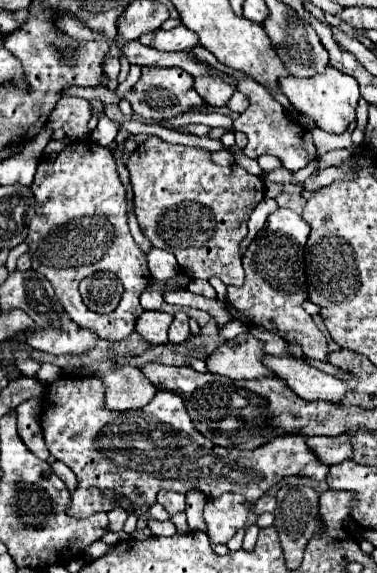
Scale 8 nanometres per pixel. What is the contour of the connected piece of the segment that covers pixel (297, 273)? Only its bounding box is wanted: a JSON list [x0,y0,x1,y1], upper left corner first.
[228,209,326,361]

